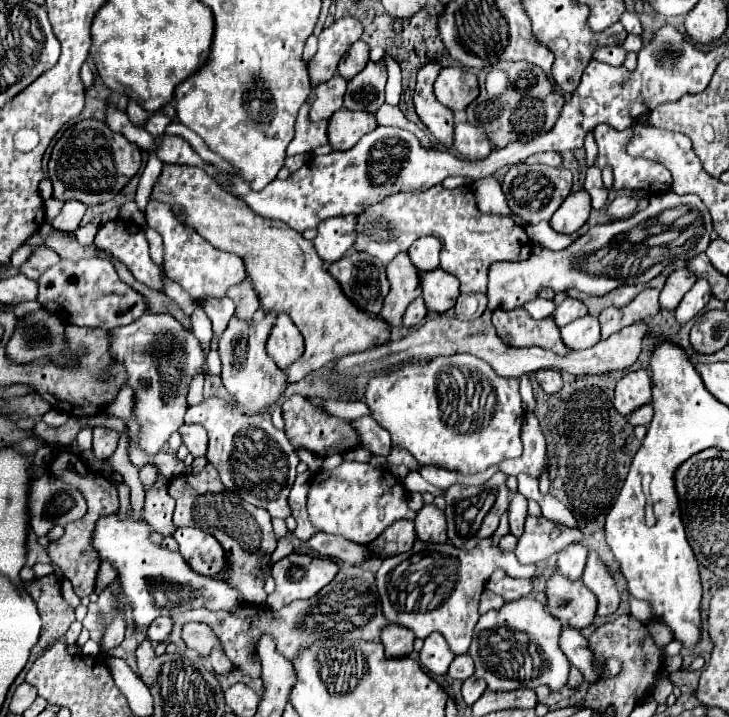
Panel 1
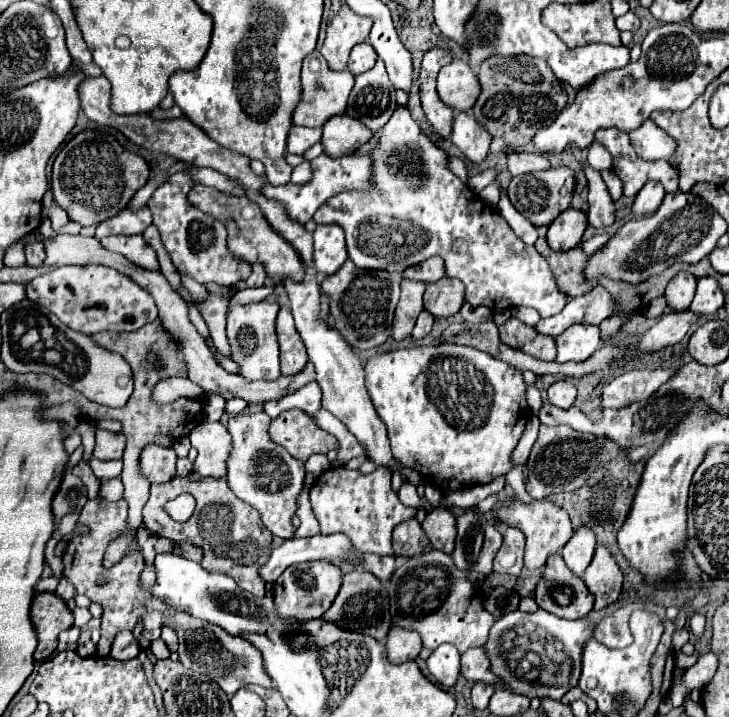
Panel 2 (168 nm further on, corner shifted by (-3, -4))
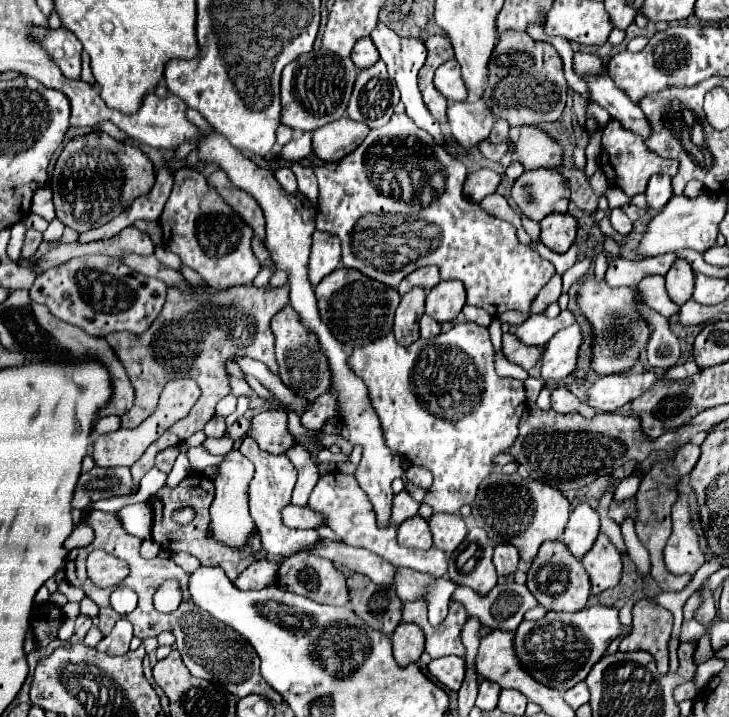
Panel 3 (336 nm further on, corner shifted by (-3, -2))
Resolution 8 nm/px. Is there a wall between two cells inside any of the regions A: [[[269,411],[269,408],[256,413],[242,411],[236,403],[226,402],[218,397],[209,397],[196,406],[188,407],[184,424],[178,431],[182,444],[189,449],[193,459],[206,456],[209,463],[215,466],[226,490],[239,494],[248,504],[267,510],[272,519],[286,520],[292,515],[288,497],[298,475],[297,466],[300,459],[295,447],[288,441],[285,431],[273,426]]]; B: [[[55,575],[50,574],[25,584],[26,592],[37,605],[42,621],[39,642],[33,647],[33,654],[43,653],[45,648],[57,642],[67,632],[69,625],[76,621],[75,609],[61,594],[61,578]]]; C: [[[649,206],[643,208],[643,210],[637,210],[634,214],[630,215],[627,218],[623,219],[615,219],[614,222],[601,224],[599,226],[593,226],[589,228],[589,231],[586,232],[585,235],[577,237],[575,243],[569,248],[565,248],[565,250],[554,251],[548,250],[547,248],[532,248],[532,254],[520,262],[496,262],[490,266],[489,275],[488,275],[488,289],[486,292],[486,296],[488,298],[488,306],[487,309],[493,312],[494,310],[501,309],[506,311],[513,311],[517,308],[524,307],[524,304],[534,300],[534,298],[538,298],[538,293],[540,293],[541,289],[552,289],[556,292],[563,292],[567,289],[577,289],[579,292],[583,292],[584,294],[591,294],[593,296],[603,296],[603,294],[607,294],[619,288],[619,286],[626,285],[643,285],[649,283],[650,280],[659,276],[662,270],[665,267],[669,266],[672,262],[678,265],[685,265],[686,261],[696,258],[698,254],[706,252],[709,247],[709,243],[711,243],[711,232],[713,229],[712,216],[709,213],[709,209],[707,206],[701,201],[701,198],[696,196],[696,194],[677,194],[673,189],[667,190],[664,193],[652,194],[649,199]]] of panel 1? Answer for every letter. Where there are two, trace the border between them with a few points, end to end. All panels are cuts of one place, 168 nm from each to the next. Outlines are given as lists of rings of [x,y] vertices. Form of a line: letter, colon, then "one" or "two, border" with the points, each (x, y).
A: two, border (184, 424), (198, 423), (207, 430), (206, 455)
B: one
C: one

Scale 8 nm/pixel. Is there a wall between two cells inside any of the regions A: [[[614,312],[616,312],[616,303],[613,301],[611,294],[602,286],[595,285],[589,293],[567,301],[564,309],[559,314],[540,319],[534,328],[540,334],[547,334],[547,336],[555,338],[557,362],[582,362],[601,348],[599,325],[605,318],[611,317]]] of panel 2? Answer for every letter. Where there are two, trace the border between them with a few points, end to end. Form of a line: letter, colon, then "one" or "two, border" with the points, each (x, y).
A: two, border (598, 325), (584, 322), (572, 324), (555, 338)

